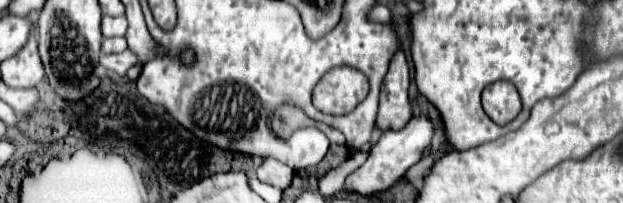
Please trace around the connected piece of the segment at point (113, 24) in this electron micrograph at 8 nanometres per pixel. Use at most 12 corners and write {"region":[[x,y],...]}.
{"region":[[102,17],[102,35],[116,37],[128,29],[126,17]]}

